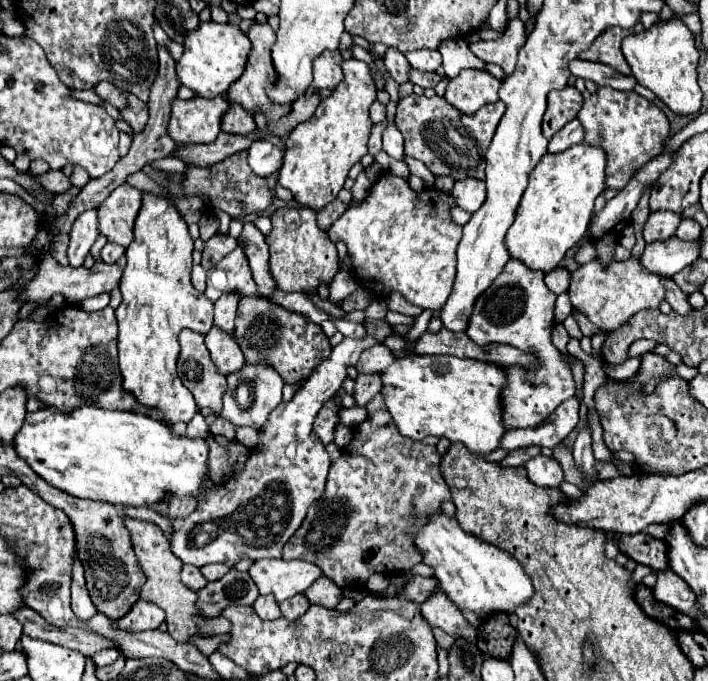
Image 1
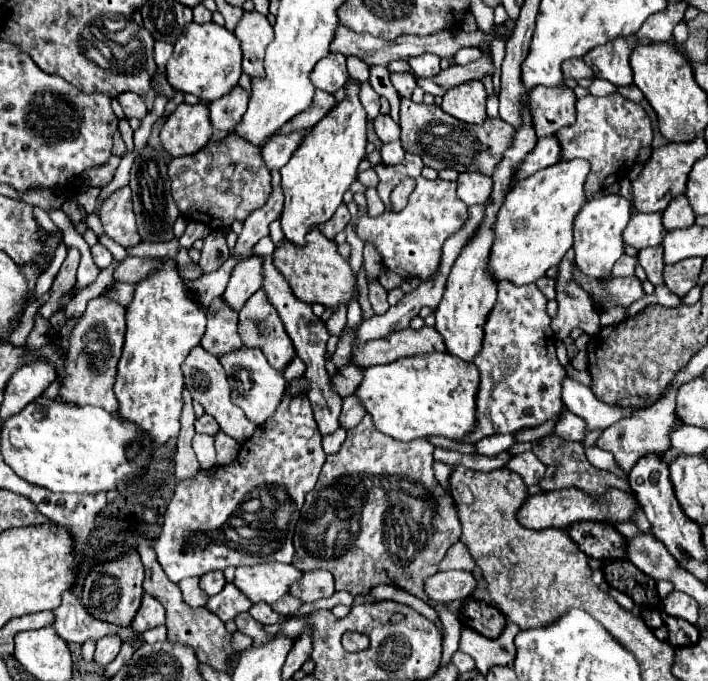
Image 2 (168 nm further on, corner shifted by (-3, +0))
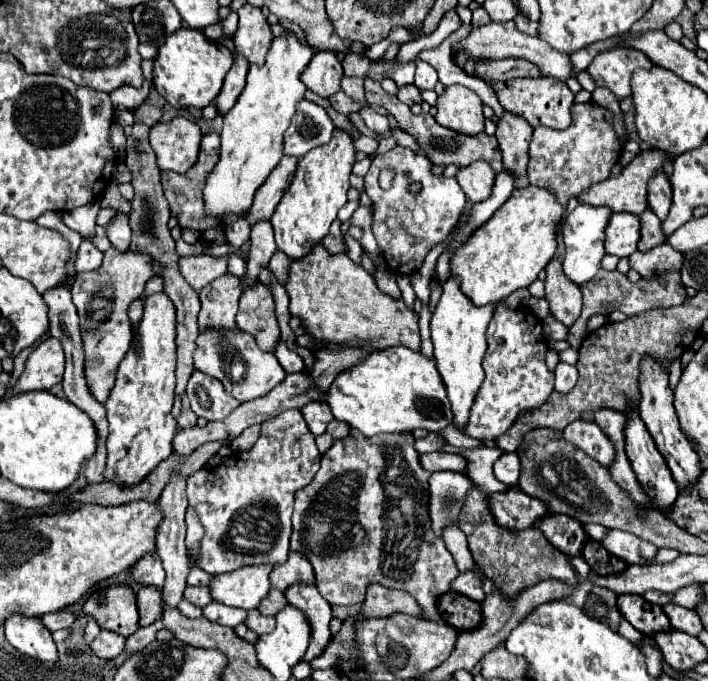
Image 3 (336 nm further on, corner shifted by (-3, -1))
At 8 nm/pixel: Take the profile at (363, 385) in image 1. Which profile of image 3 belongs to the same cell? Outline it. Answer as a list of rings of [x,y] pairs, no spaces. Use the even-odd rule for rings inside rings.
[[[334,419],[334,421],[328,425],[326,433],[330,433],[334,439],[342,439],[342,437],[346,437],[346,435],[350,433],[350,427],[348,427],[344,421],[336,421],[336,419]]]

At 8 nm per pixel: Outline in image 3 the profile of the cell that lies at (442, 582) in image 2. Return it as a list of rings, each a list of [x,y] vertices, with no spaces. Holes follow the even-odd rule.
[[[468,571],[468,573],[460,573],[452,585],[454,591],[474,599],[474,601],[482,601],[486,595],[484,595],[484,589],[482,589],[482,579],[476,571]]]

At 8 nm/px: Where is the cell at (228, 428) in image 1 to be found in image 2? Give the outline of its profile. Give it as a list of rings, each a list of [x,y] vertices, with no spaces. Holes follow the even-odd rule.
[[[204,414],[202,418],[196,418],[194,428],[196,428],[196,432],[204,432],[204,434],[210,434],[210,436],[216,436],[220,432],[218,422],[210,414]]]

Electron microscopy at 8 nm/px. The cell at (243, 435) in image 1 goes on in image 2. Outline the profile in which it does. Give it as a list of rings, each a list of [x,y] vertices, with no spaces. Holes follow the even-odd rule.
[[[196,434],[192,440],[192,448],[196,452],[196,458],[200,462],[200,468],[212,468],[216,464],[216,448],[214,448],[214,436],[208,434]]]

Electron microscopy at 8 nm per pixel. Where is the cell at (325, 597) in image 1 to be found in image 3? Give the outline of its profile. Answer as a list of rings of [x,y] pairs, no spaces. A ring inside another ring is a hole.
[[[290,551],[288,559],[284,563],[278,563],[272,567],[270,573],[270,585],[274,589],[284,591],[286,585],[292,585],[294,581],[310,581],[314,583],[314,571],[310,561],[296,551]]]

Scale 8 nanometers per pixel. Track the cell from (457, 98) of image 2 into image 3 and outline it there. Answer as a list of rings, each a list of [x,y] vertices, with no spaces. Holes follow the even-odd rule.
[[[450,85],[438,97],[438,113],[434,115],[438,125],[446,125],[462,135],[476,135],[484,131],[484,115],[480,97],[462,85]]]

